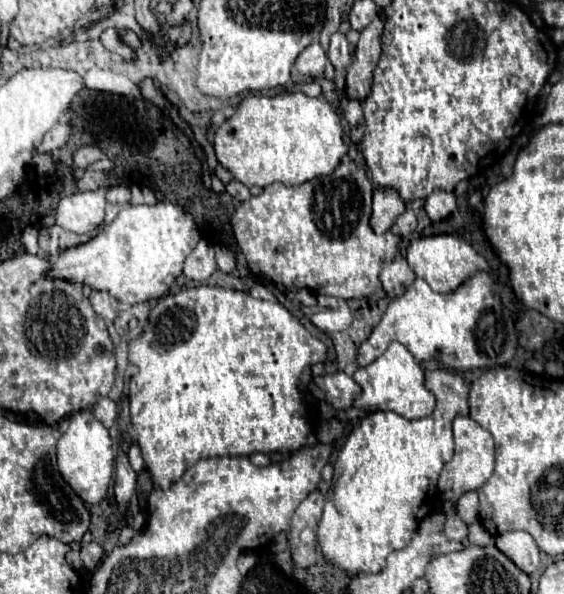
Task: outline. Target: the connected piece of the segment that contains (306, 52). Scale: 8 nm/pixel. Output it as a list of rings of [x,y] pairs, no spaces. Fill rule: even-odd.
[[[312,42],[310,46],[306,46],[298,58],[296,58],[296,70],[300,74],[312,76],[312,78],[322,78],[324,76],[324,66],[326,66],[326,52],[322,50],[322,46],[318,42]]]

